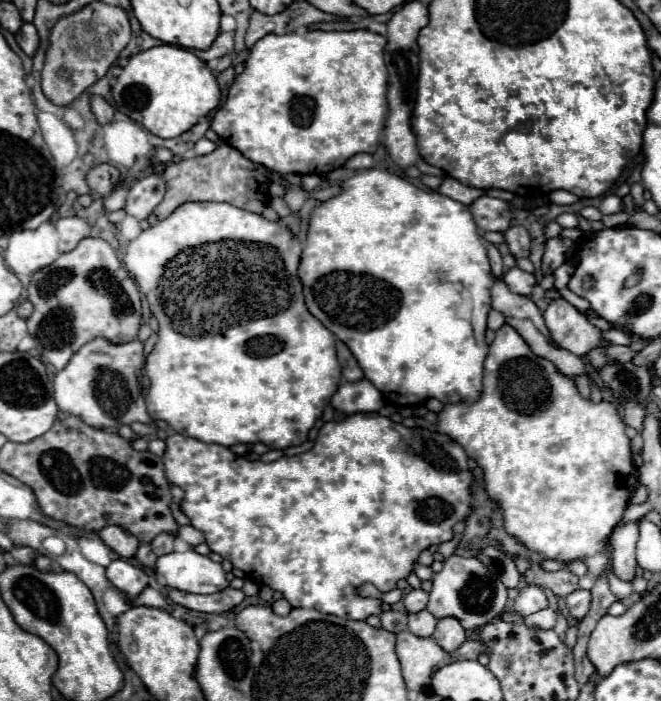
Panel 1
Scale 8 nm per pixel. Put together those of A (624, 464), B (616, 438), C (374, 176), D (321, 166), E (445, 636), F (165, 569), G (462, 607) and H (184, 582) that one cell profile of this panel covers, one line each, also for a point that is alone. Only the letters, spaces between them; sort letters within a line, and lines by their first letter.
A B
C
D
E
F H
G

